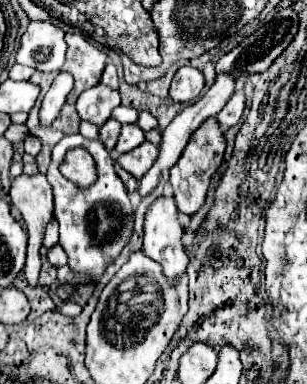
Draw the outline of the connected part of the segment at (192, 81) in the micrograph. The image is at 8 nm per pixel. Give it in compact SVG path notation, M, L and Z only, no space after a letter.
M181 66L173 76L169 96L175 102L191 102L191 100L195 100L199 96L203 86L205 86L205 78L197 68Z

